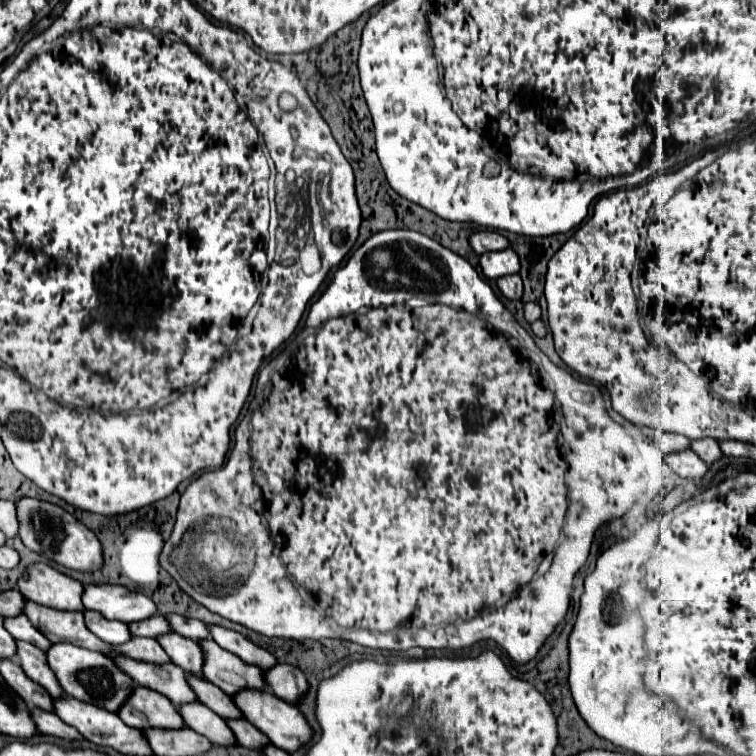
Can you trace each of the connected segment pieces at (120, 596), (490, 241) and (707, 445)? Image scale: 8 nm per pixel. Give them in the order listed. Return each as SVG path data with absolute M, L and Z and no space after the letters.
M84 585L82 603L86 609L100 611L106 619L116 619L122 623L142 621L156 615L156 605L152 599L122 585Z
M476 231L470 235L470 247L478 255L488 251L502 251L508 247L508 239L496 231Z
M696 439L696 441L690 441L690 449L694 453L698 453L700 459L706 461L706 463L712 463L712 461L722 457L722 451L720 451L716 439Z

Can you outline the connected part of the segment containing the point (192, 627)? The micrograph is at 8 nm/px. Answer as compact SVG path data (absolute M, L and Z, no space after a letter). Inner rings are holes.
M168 613L164 615L170 623L170 629L182 637L190 637L190 639L206 639L210 637L208 631L206 631L206 623L202 621L196 621L196 619L186 619L182 615L174 615L174 613Z

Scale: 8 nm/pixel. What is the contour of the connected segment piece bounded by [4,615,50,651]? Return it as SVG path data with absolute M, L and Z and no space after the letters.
M26 615L4 617L4 625L6 625L6 631L18 641L28 641L28 643L40 647L42 651L46 651L46 647L50 647L50 641L38 629L32 627L32 623L28 621Z

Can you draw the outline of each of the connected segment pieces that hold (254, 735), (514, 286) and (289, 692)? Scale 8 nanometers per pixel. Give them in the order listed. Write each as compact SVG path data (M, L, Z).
M224 719L226 725L234 731L234 737L240 745L244 747L254 747L254 749L262 749L262 745L270 743L268 737L258 731L252 723L248 723L246 719Z
M504 275L496 281L498 289L508 299L520 299L522 297L522 279L520 275Z
M278 663L270 669L264 669L264 679L268 683L268 689L276 697L290 703L296 701L300 695L304 695L308 689L306 675L300 669L286 663Z

